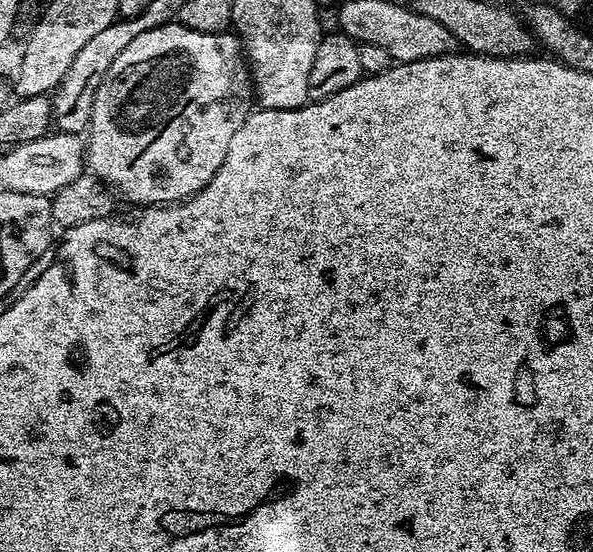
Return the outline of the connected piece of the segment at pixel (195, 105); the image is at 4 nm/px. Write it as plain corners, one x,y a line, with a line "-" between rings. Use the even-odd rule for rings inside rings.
179,22
168,23
150,31
139,33
115,61
111,61
111,69
107,69
107,77
103,77
103,85
99,85
99,93
95,93
95,105
91,109
91,121
87,132
87,167
94,175
101,178
118,196
121,195
129,203
137,203
141,207
168,205
197,195
219,173
219,165
227,158
227,149
231,149
231,137
235,137
239,125
247,121
249,112
254,110
255,96
253,94
253,77
247,62
247,56
240,39
233,33
212,35
199,33
195,29
187,29

